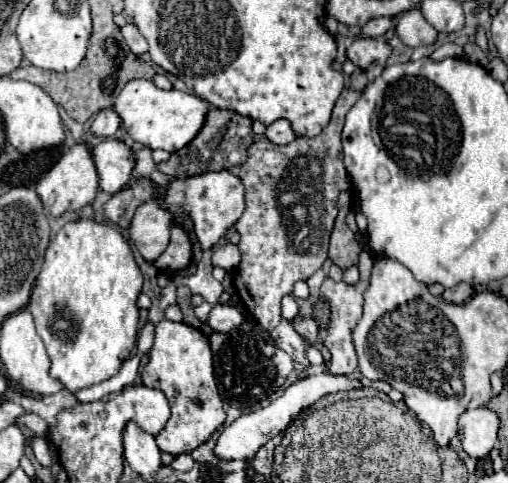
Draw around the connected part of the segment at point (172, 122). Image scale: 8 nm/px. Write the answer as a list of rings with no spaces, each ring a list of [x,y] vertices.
[[[135,79],[135,81],[129,81],[119,93],[119,97],[115,99],[115,109],[123,119],[123,129],[137,143],[149,149],[165,149],[173,153],[173,149],[175,151],[183,149],[203,129],[209,103],[195,93],[177,91],[177,89],[163,91],[147,79]]]

